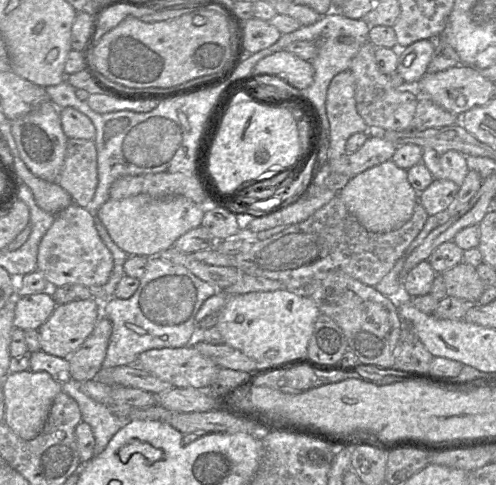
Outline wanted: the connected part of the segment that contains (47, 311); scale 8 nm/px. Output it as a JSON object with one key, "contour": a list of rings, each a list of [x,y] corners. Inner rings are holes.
{"contour":[[[50,290],[22,296],[15,307],[13,324],[22,330],[38,330],[50,317],[57,303]]]}

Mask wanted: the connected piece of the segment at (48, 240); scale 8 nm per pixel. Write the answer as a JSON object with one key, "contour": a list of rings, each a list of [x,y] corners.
{"contour":[[[72,203],[55,215],[38,248],[37,270],[44,273],[50,287],[81,284],[91,289],[107,283],[114,260],[103,243],[94,223],[94,217],[85,208]]]}

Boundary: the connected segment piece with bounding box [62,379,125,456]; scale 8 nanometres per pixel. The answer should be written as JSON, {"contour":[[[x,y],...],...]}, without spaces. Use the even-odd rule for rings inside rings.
{"contour":[[[70,379],[62,383],[62,391],[72,397],[78,404],[82,421],[90,425],[94,438],[94,456],[106,448],[111,438],[124,426],[125,420],[120,419],[110,410],[81,391],[82,382]]]}

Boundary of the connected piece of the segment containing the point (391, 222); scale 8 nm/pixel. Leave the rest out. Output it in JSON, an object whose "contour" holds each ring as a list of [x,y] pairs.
{"contour":[[[392,160],[351,178],[337,195],[360,224],[375,233],[390,232],[402,227],[411,218],[419,198],[419,193],[408,182],[407,170],[399,168]]]}

